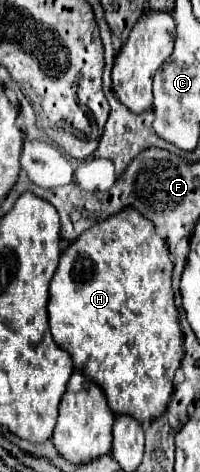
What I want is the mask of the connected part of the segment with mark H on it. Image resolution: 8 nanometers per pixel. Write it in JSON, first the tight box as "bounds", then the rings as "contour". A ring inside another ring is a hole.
{"bounds":[47,207,184,423],"contour":[[[126,207],[124,211],[96,223],[94,227],[90,227],[88,231],[84,231],[60,257],[60,267],[56,269],[56,275],[49,285],[49,300],[47,305],[49,328],[54,337],[54,343],[58,347],[62,347],[64,351],[70,353],[74,367],[86,375],[90,381],[94,381],[106,395],[108,407],[112,409],[112,413],[116,415],[130,415],[136,421],[144,423],[144,421],[154,421],[158,415],[162,415],[166,411],[166,405],[170,401],[170,395],[174,391],[174,375],[180,367],[180,361],[184,357],[184,347],[182,347],[182,329],[178,323],[178,311],[174,305],[174,291],[172,291],[172,259],[170,259],[170,251],[166,241],[156,233],[152,221],[144,219],[134,207]]]}

